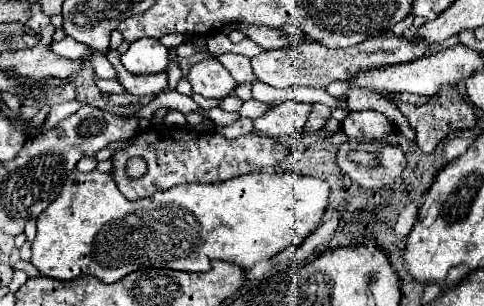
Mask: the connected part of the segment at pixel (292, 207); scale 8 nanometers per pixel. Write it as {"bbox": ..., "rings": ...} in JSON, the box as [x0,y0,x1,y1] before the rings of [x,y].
{"bbox":[32,169,328,283],"rings":[[[98,169],[90,171],[90,173],[80,173],[80,171],[72,171],[64,183],[64,189],[60,193],[60,197],[56,201],[52,201],[44,213],[38,217],[38,233],[36,239],[32,243],[32,263],[36,265],[36,269],[52,279],[60,279],[60,281],[72,281],[80,275],[92,275],[96,279],[100,279],[102,283],[116,283],[122,277],[130,275],[132,271],[138,269],[174,269],[174,271],[190,271],[190,273],[200,273],[200,271],[208,271],[210,263],[214,259],[226,261],[226,263],[234,263],[240,265],[244,269],[252,267],[258,261],[270,259],[272,255],[276,255],[278,251],[282,251],[288,245],[294,245],[298,241],[304,241],[322,221],[324,217],[324,209],[328,205],[328,183],[316,177],[298,177],[292,171],[284,171],[284,173],[250,173],[250,175],[240,175],[222,183],[182,183],[172,187],[170,191],[158,191],[152,197],[144,197],[144,199],[136,199],[136,201],[128,201],[116,187],[114,179],[110,173],[100,173]]]}

